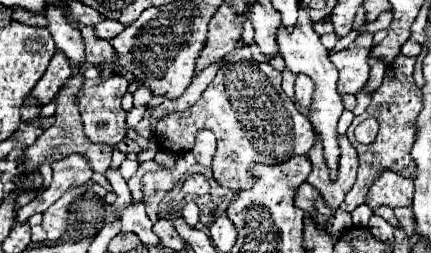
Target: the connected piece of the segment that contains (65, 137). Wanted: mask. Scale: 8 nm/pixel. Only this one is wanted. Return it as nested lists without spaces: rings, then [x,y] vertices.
[[[73,67],[75,71],[79,73],[73,73],[65,85],[59,89],[57,97],[55,97],[55,103],[57,103],[57,111],[55,111],[55,123],[51,127],[47,127],[41,137],[31,145],[31,147],[25,147],[23,153],[25,153],[25,163],[23,163],[23,171],[29,175],[33,173],[41,163],[51,163],[55,159],[61,159],[61,157],[67,157],[71,153],[81,153],[81,155],[87,155],[89,157],[89,163],[93,167],[93,171],[99,171],[99,173],[105,173],[109,169],[109,163],[111,163],[111,153],[113,149],[109,145],[103,145],[103,143],[91,143],[91,139],[85,135],[83,131],[83,121],[81,121],[81,115],[79,115],[79,107],[77,107],[77,93],[83,89],[83,83],[85,83],[85,75],[81,73],[83,67]]]

